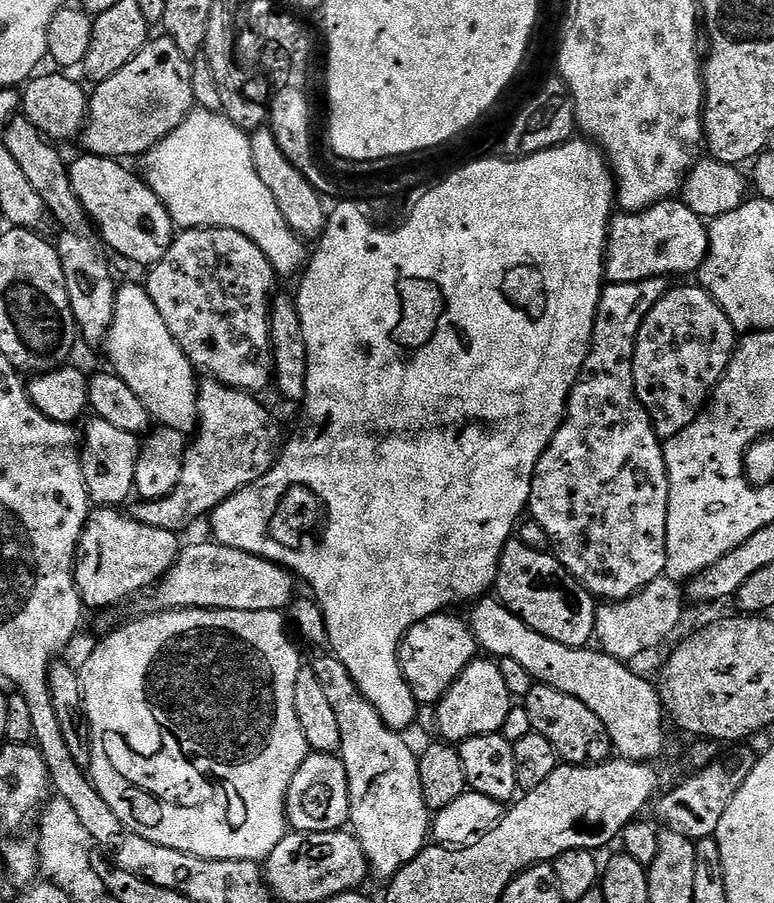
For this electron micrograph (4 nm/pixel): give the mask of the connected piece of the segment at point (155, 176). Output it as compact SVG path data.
M193 110L188 117L183 120L166 138L162 138L162 142L158 142L150 151L145 152L142 157L144 163L144 172L142 171L142 179L144 183L150 186L150 190L154 190L154 194L158 194L158 198L166 206L166 210L170 214L173 225L177 229L185 228L233 228L242 234L246 234L246 238L250 238L250 242L254 242L258 246L258 250L262 250L262 254L266 254L266 258L270 258L270 262L274 266L277 277L284 276L299 277L303 273L309 259L310 252L305 241L297 236L294 230L290 230L290 226L286 222L286 218L282 218L282 210L278 210L278 202L274 202L274 194L270 194L270 190L266 190L266 186L262 183L262 178L258 178L258 170L254 170L254 158L250 154L250 142L248 141L249 133L245 131L239 124L227 119L227 117L216 110Z

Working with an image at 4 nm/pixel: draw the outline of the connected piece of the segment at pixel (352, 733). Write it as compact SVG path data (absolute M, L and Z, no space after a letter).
M297 599L290 612L306 631L312 632L302 643L306 664L318 677L342 733L338 755L346 766L350 828L366 854L371 875L387 882L398 870L414 862L430 840L430 813L422 798L420 762L417 753L412 753L411 746L403 740L405 737L386 726L366 694L358 690L354 678L350 678L350 670L342 666L342 658L338 658L334 646L330 646L330 634L320 605L315 599L307 599Z

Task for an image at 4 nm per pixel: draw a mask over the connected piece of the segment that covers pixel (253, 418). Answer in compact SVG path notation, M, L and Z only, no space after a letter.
M211 378L201 379L199 386L197 440L193 444L191 441L184 449L182 476L170 495L161 500L146 500L131 505L132 519L142 526L183 533L183 528L190 527L203 516L205 519L218 505L226 502L226 498L259 482L280 456L280 424L256 401L259 399L253 393L231 388L221 380Z

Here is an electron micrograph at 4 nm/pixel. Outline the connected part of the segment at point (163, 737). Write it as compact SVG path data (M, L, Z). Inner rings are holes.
M177 608L174 612L157 612L155 614L141 615L141 620L132 620L125 628L120 628L117 632L112 632L92 653L88 656L84 668L79 669L80 685L84 691L84 709L88 715L88 721L92 727L92 766L90 769L90 779L92 785L102 794L106 806L126 822L134 834L142 838L150 838L150 842L158 842L158 846L170 846L170 850L182 850L191 856L206 858L207 860L254 860L257 862L267 861L268 855L282 842L282 838L290 831L288 822L288 791L290 784L294 782L294 774L298 774L298 766L310 755L310 749L306 742L306 734L302 734L302 725L298 723L298 714L294 710L294 682L298 682L298 674L302 667L302 652L299 647L292 645L292 640L288 637L288 632L284 629L284 612L274 610L218 610L217 608Z

